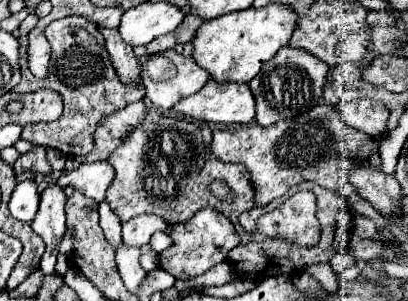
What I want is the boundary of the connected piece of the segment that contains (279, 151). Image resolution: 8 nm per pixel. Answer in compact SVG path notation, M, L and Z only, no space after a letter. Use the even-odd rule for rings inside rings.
M328 104L314 106L298 118L278 122L268 128L250 124L216 130L212 138L212 154L218 160L244 164L250 170L250 180L256 190L256 206L266 206L268 202L282 198L290 190L290 186L306 180L316 182L326 190L338 192L342 184L350 184L350 170L364 166L376 146L378 142L372 136L346 126L346 122L342 122L342 114L338 114L338 110ZM340 160L344 160L342 168L338 166Z

